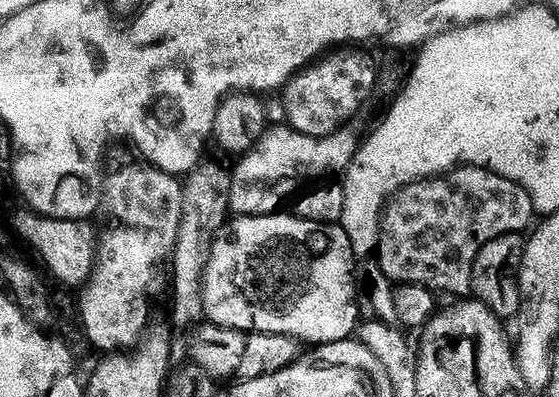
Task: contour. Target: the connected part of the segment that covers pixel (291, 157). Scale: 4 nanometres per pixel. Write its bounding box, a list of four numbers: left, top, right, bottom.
[230,124,361,218]

